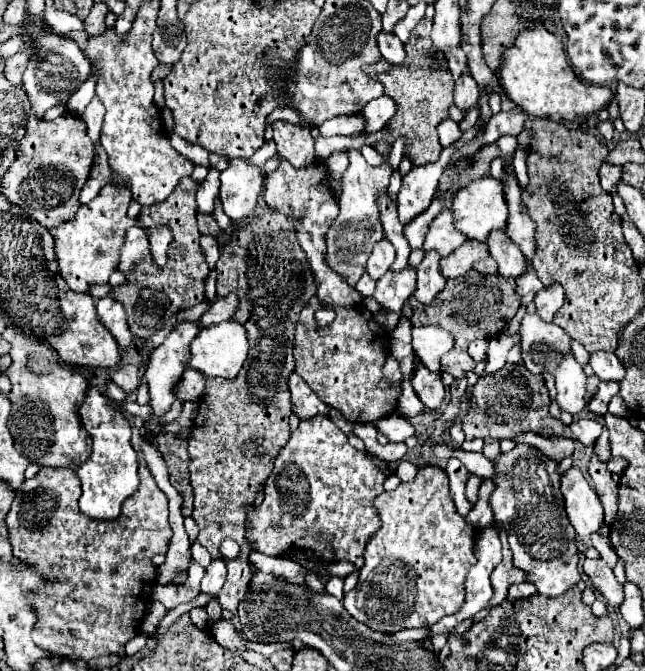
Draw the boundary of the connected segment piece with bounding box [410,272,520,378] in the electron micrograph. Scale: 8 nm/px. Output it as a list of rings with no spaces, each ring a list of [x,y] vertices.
[[[474,272],[456,280],[448,280],[442,294],[438,294],[438,298],[430,306],[418,306],[418,302],[414,302],[412,298],[410,304],[414,308],[412,326],[442,326],[456,338],[454,348],[442,356],[442,372],[448,372],[454,378],[462,378],[476,368],[476,362],[468,356],[468,344],[476,338],[490,340],[500,336],[508,320],[516,316],[516,310],[520,308],[520,296],[516,294],[514,278]]]

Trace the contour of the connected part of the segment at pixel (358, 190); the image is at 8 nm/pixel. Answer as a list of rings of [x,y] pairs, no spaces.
[[[348,150],[350,164],[340,178],[342,192],[338,196],[340,212],[336,220],[330,226],[330,232],[326,234],[326,266],[340,274],[352,288],[360,280],[360,276],[366,270],[366,258],[372,246],[384,238],[384,230],[380,224],[380,212],[378,212],[378,196],[386,192],[390,184],[392,168],[388,162],[374,168],[370,166],[358,150]]]

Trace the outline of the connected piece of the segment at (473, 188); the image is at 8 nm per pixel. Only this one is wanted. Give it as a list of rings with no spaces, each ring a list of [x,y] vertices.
[[[486,176],[480,178],[476,182],[472,182],[470,186],[462,188],[456,192],[452,206],[450,206],[452,214],[454,214],[454,228],[458,232],[462,232],[466,238],[470,240],[486,240],[486,234],[490,234],[492,230],[504,230],[506,228],[506,218],[508,218],[508,206],[502,194],[502,184],[500,180]]]

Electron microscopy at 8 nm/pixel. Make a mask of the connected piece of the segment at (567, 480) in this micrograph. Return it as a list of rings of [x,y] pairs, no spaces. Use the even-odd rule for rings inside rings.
[[[570,468],[560,478],[560,492],[564,496],[564,508],[576,534],[588,538],[604,522],[604,510],[598,494],[590,488],[588,480],[578,468]]]

